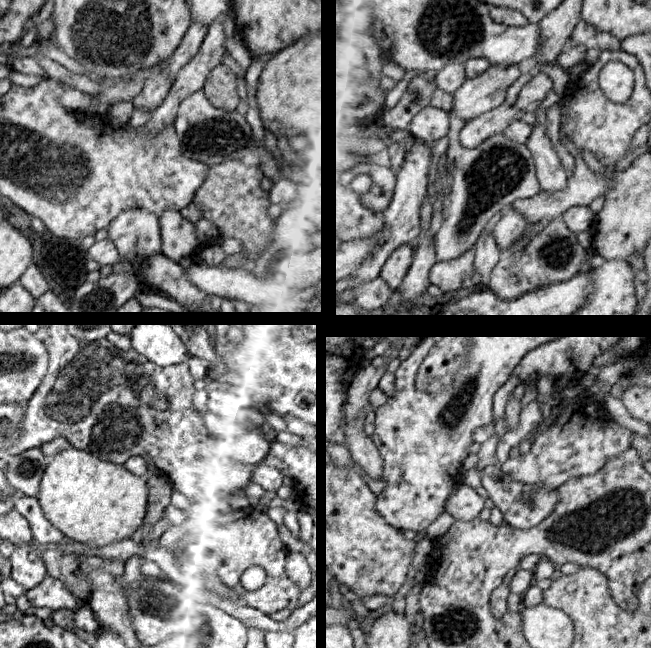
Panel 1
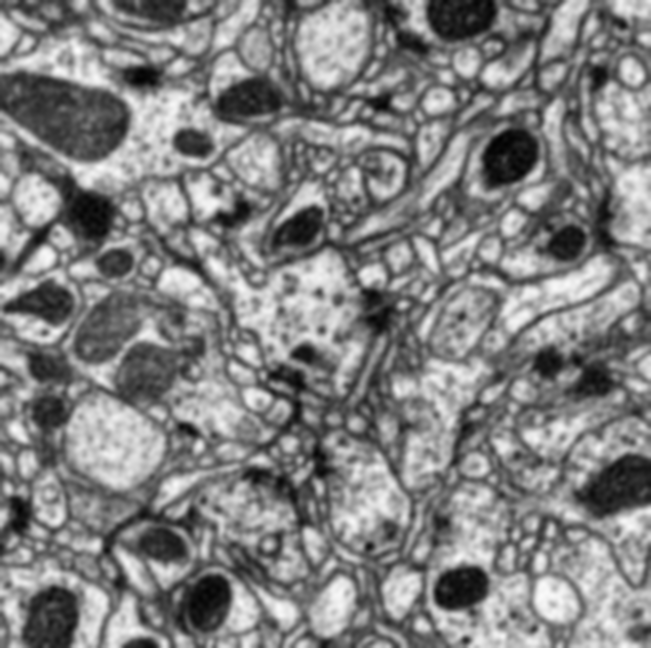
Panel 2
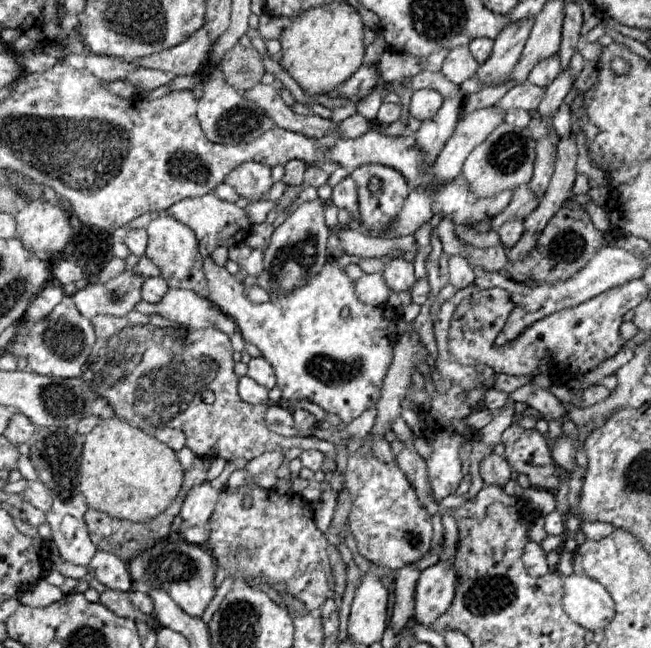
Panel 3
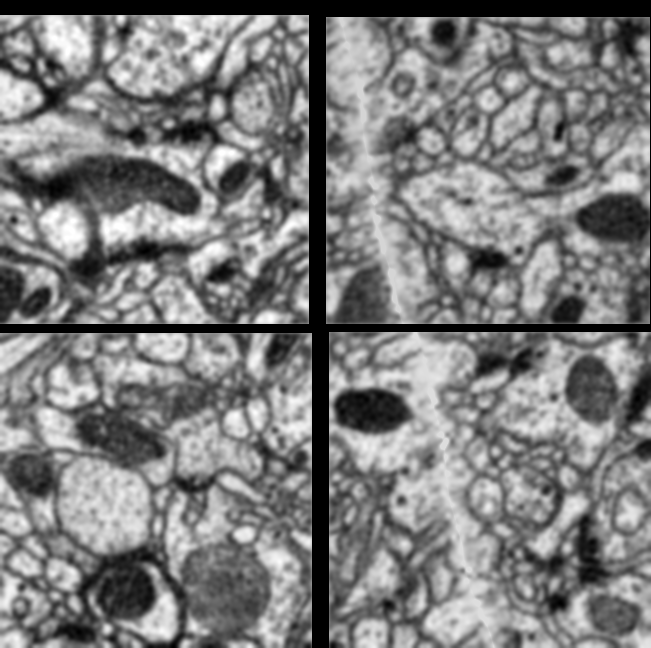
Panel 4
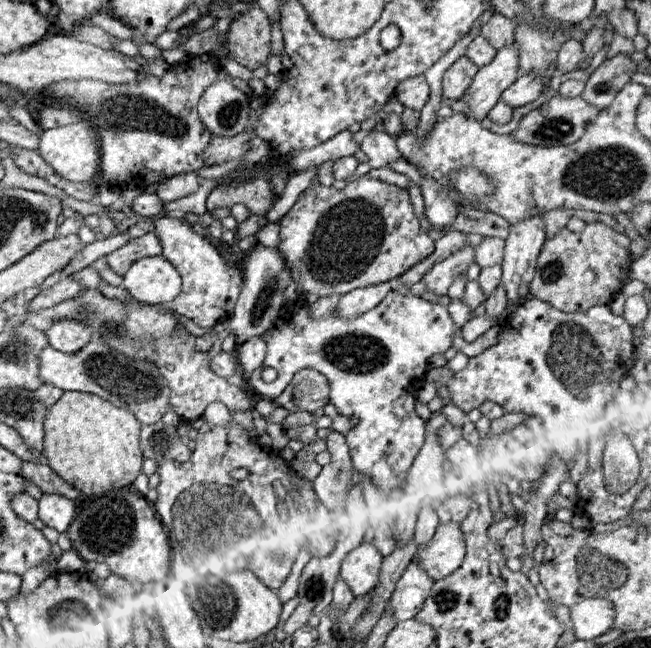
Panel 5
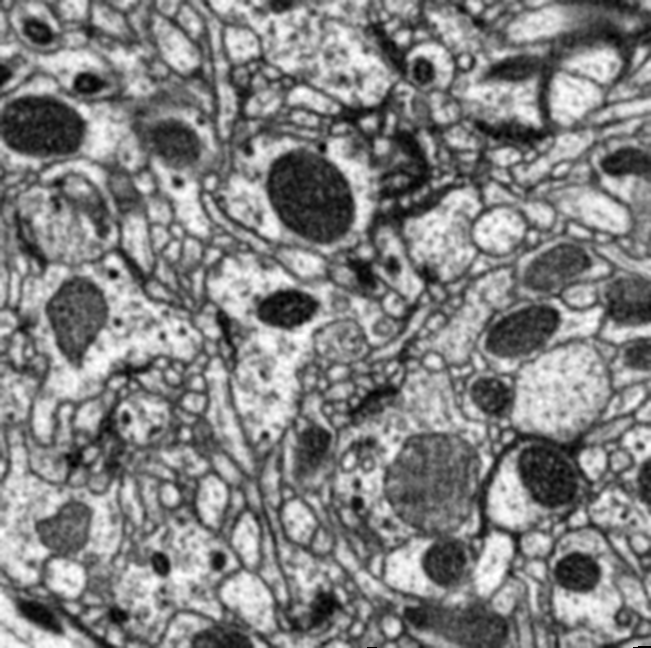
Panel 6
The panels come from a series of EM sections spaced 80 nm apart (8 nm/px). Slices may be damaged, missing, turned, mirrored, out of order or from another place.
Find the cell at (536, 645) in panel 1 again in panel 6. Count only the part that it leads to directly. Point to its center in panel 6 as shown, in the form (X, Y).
(66, 579)

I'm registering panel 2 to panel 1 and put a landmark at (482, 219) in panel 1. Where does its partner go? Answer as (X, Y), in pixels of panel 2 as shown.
(491, 204)

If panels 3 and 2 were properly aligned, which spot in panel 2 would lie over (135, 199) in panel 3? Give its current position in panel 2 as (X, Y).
(137, 169)

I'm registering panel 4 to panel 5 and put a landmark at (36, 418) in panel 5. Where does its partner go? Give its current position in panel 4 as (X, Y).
(45, 479)

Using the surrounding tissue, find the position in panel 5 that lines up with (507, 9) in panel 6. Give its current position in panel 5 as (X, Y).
(145, 55)

